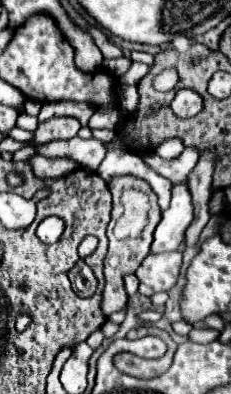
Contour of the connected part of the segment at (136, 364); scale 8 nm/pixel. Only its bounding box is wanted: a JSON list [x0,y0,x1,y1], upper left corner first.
[114,326,176,378]

